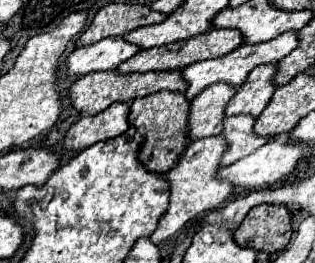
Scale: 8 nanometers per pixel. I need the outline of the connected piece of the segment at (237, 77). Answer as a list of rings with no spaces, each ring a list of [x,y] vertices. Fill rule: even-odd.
[[[289,31],[289,33],[281,33],[273,41],[265,41],[265,43],[257,43],[257,45],[243,43],[237,49],[233,49],[233,53],[227,53],[221,59],[217,57],[217,59],[197,61],[197,63],[181,69],[181,77],[189,85],[187,91],[185,91],[185,97],[187,97],[187,101],[193,101],[197,93],[201,93],[205,87],[209,87],[217,81],[225,81],[229,85],[241,85],[253,67],[263,65],[263,63],[275,63],[275,61],[283,59],[285,55],[289,55],[295,47],[297,47],[297,35],[295,35],[295,31]]]

